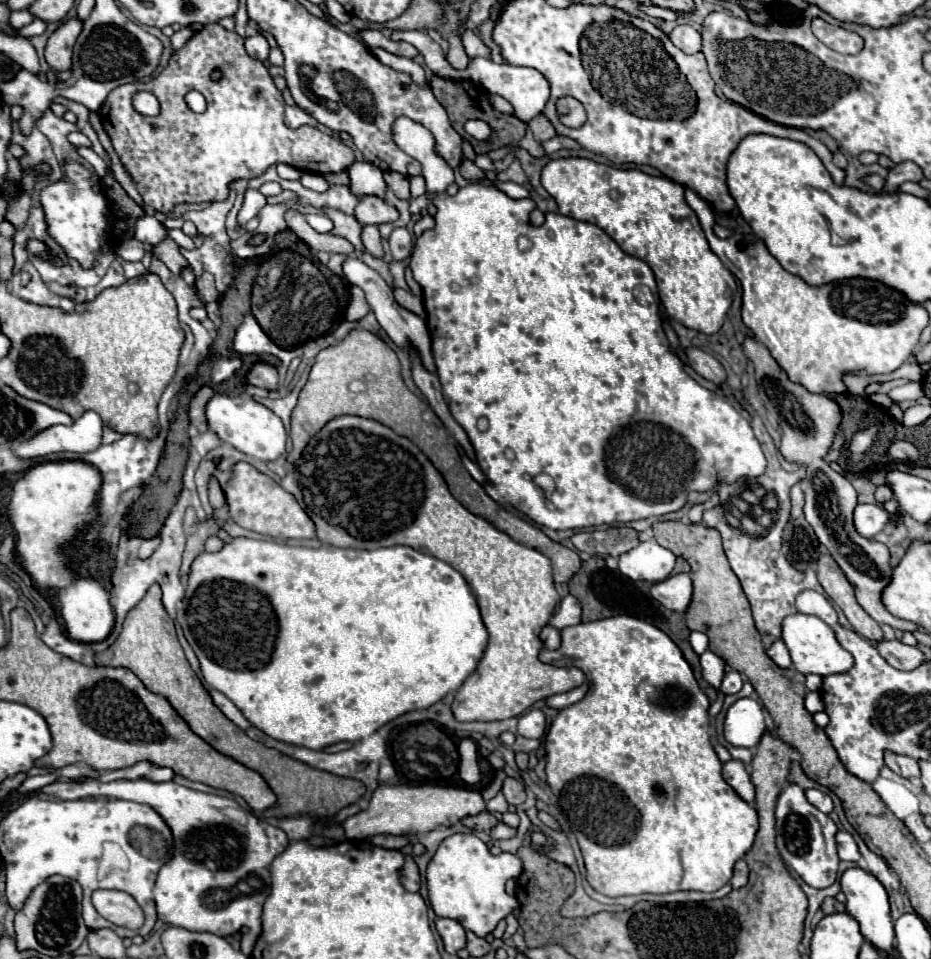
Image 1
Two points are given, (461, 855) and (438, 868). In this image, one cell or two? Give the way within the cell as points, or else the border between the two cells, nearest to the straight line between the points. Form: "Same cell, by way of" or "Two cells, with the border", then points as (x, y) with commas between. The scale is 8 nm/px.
Same cell, by way of (442, 870)

